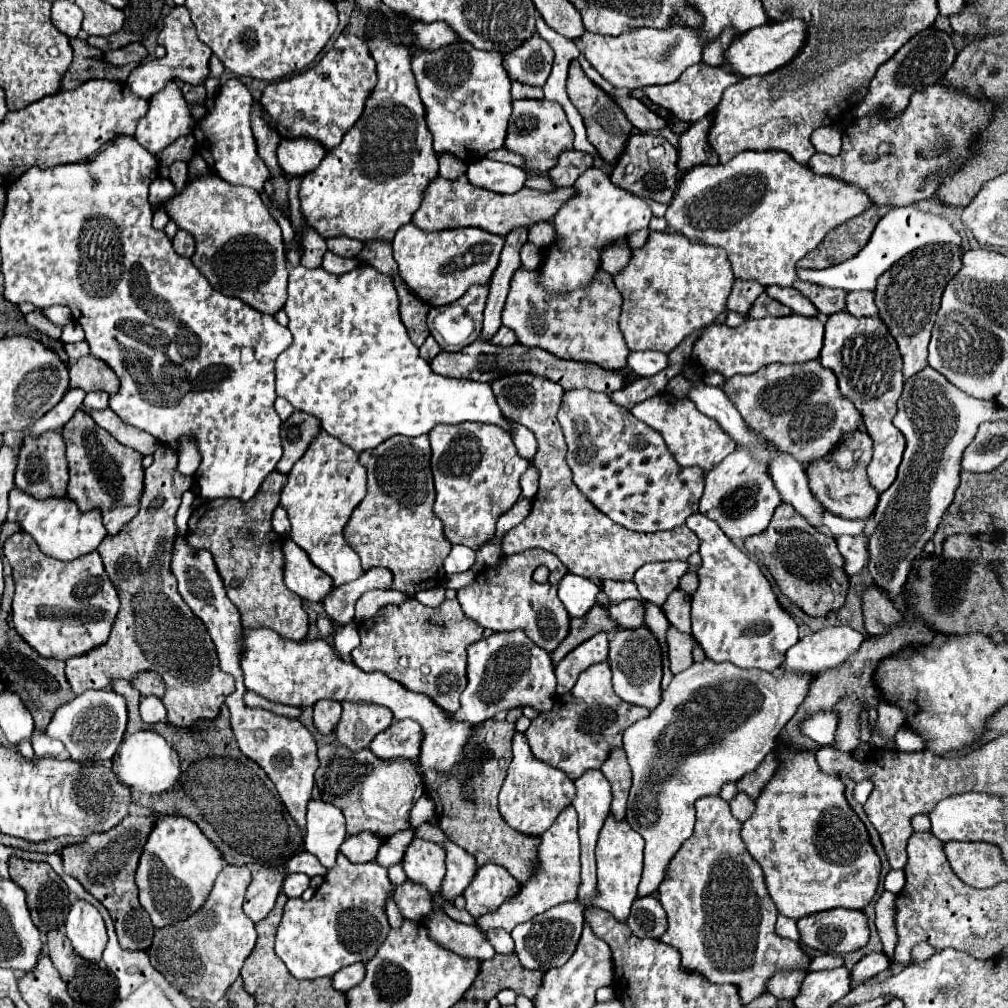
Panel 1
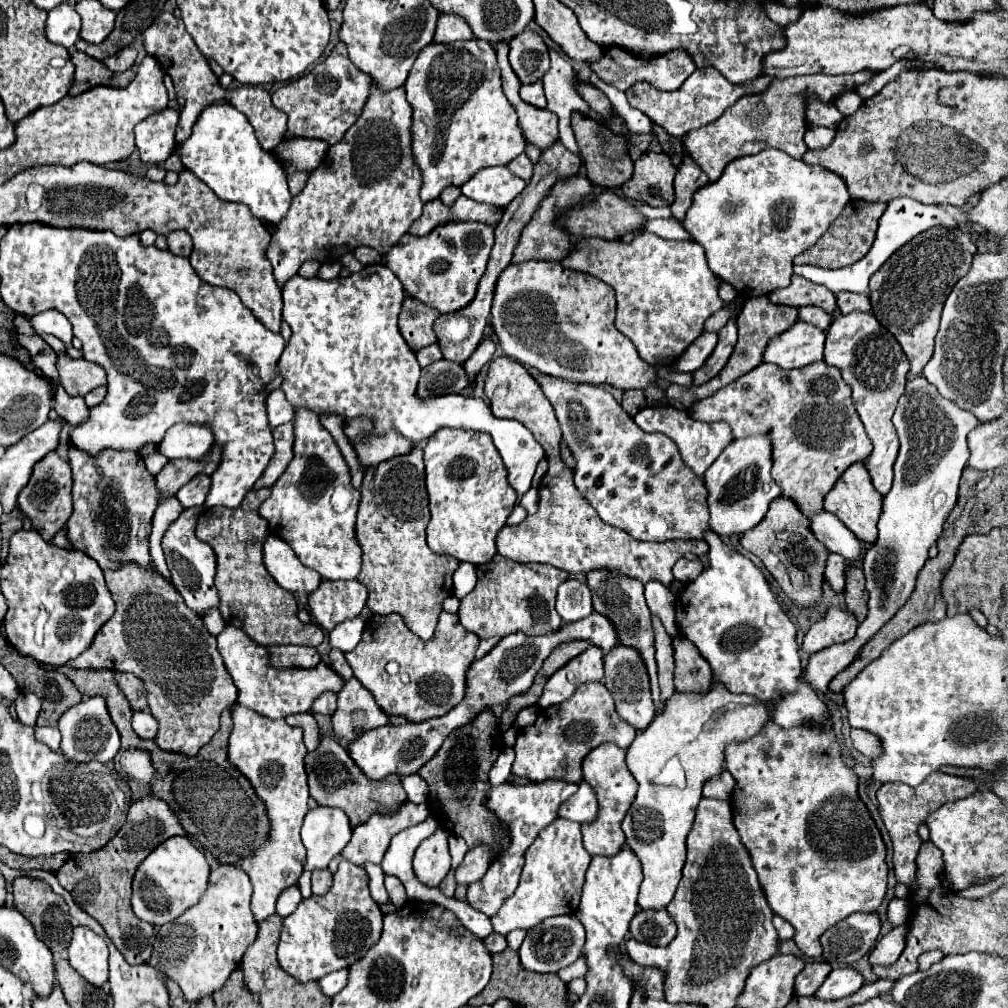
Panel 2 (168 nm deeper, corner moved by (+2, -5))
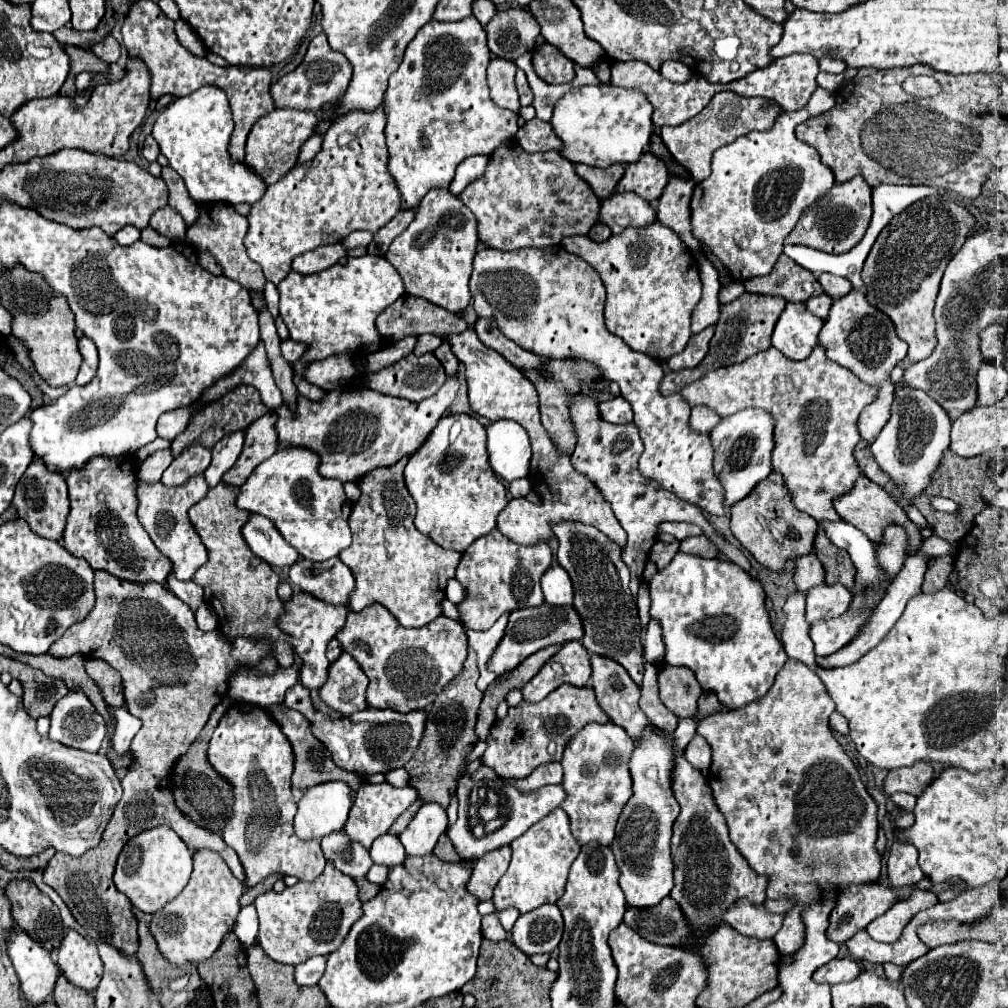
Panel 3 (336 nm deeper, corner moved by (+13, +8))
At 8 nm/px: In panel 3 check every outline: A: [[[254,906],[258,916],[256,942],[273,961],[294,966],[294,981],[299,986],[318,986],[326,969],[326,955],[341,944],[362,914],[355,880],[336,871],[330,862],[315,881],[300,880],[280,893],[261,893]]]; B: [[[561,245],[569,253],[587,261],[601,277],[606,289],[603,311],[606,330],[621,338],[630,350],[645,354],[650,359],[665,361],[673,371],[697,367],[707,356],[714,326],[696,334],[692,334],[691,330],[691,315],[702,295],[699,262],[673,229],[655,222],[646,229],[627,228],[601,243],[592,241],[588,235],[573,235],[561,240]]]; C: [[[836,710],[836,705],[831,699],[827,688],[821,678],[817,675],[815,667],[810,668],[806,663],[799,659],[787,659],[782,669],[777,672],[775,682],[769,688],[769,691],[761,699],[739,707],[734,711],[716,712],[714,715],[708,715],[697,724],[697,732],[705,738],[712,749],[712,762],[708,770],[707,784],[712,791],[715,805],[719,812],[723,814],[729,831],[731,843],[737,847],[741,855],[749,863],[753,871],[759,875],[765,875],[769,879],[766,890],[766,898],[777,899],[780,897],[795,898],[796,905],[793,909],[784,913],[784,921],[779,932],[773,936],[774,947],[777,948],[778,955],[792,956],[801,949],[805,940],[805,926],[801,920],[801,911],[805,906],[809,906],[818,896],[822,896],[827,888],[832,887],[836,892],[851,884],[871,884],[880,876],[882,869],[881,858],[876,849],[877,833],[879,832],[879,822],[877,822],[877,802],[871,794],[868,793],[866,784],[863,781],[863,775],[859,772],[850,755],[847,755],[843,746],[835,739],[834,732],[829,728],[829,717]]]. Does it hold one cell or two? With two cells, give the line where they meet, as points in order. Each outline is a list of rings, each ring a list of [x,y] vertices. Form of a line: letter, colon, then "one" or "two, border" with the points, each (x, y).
A: two, border (325, 956), (313, 955), (294, 966)
B: two, border (692, 334), (688, 338), (684, 349), (673, 354), (667, 361)
C: one

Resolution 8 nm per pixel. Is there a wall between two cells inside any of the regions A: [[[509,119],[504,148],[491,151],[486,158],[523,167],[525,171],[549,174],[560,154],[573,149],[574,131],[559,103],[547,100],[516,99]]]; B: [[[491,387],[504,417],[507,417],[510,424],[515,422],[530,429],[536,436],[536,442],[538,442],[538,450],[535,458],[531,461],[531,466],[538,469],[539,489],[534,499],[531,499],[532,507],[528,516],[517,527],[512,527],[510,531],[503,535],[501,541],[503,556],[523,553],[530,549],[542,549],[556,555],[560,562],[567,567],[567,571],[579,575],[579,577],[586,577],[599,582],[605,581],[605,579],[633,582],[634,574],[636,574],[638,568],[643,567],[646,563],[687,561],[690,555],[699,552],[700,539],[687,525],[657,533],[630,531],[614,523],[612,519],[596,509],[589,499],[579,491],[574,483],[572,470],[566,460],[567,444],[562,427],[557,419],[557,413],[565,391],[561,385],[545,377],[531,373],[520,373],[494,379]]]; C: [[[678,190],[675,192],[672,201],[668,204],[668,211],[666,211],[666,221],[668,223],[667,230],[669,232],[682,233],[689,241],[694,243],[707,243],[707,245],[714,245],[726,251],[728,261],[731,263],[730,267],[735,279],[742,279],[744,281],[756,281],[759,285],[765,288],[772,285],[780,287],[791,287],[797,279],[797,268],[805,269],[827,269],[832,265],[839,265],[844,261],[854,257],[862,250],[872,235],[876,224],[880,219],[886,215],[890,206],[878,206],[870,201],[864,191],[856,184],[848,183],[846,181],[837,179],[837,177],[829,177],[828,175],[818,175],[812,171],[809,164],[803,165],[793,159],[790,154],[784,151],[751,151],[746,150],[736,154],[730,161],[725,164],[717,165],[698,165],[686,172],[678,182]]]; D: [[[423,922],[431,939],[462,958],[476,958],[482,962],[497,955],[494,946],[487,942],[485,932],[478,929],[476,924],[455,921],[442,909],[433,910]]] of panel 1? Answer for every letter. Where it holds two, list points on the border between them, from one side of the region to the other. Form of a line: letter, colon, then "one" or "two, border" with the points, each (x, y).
A: two, border (504, 148), (519, 154), (522, 157), (523, 166)
B: one
C: two, border (872, 203), (859, 214), (832, 228), (814, 248), (796, 263), (797, 267)
D: one

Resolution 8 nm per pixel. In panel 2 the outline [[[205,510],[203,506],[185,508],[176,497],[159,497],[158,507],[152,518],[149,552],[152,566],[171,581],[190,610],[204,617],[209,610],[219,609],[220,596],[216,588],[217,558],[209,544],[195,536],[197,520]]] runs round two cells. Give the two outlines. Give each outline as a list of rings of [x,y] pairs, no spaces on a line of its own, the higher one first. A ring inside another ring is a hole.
[[[159,497],[158,507],[152,518],[152,529],[149,536],[149,552],[152,566],[164,578],[171,581],[170,571],[165,562],[164,551],[161,548],[162,537],[169,526],[176,521],[184,511],[184,506],[179,503],[176,497]]]
[[[203,506],[185,508],[180,517],[173,521],[166,530],[161,543],[165,562],[171,575],[171,584],[182,596],[186,606],[200,617],[204,617],[209,610],[219,609],[220,606],[220,596],[214,584],[217,566],[216,555],[209,544],[205,544],[195,536],[198,517],[204,510]]]

